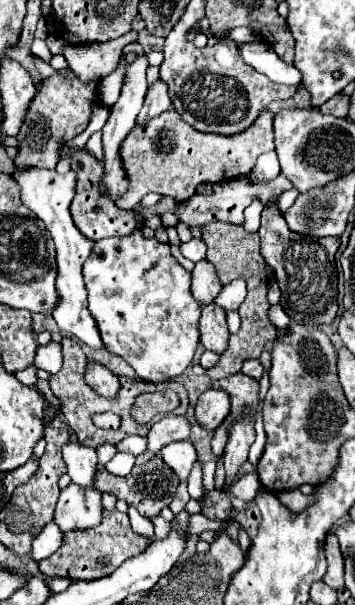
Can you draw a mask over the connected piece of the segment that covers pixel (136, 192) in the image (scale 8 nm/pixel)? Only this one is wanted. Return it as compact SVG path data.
M169 110L157 120L149 122L145 128L135 126L125 138L125 144L121 144L121 158L125 160L125 170L131 176L131 188L127 196L121 196L117 206L125 210L137 208L139 200L149 192L181 200L193 196L199 184L217 184L221 180L249 176L257 158L263 152L275 150L273 120L275 114L265 110L253 128L237 136L213 136L189 128L189 124L185 124L177 112Z

